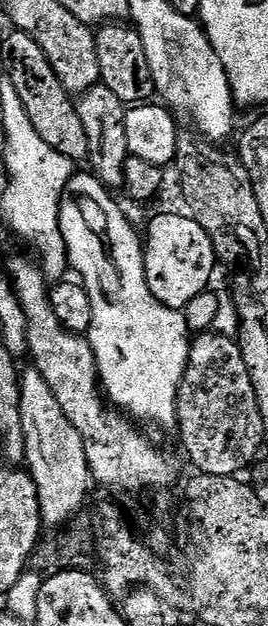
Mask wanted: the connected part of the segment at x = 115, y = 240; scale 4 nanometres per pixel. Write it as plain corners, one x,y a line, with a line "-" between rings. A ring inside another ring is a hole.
74,173
64,196
61,197
59,216
69,266
81,273
80,281
91,296
93,315
87,337
97,361
99,386
104,397
130,419
138,423
154,422
157,426
173,428
177,424
177,393
189,363
191,331
182,311
169,310
162,302
155,300
145,275
142,235
133,231
133,226
125,219
120,204
109,194
112,194
110,187
104,186
96,174

